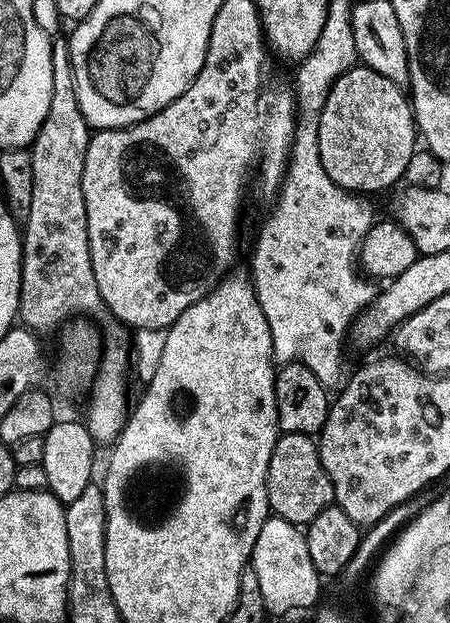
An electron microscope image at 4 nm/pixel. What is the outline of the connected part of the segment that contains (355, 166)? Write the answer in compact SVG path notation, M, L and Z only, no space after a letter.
M356 63L335 80L329 99L325 99L317 143L325 173L347 192L371 195L367 193L399 183L417 150L415 113L404 86Z

